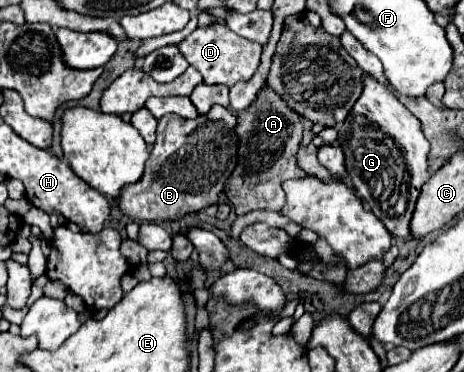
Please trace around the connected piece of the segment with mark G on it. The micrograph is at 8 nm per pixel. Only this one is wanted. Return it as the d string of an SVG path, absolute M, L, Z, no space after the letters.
M365 75L363 95L339 127L339 143L345 153L347 175L365 201L393 237L411 237L409 223L423 183L431 177L427 169L429 141L423 137L419 119L399 103L387 85Z

